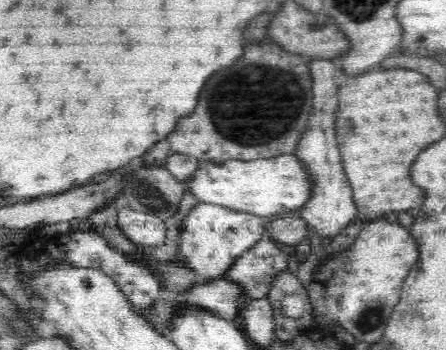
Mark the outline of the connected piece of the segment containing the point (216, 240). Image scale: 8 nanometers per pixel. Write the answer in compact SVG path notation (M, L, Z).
M198 202L184 218L180 230L179 252L186 265L201 280L226 273L251 247L264 239L264 219L248 212L236 211L213 203Z

